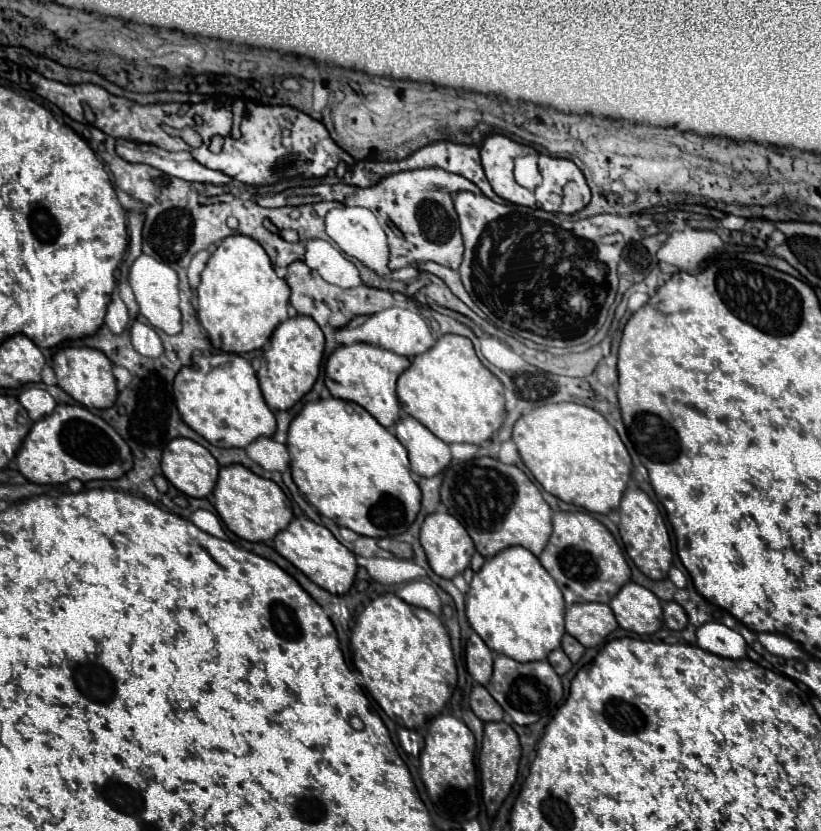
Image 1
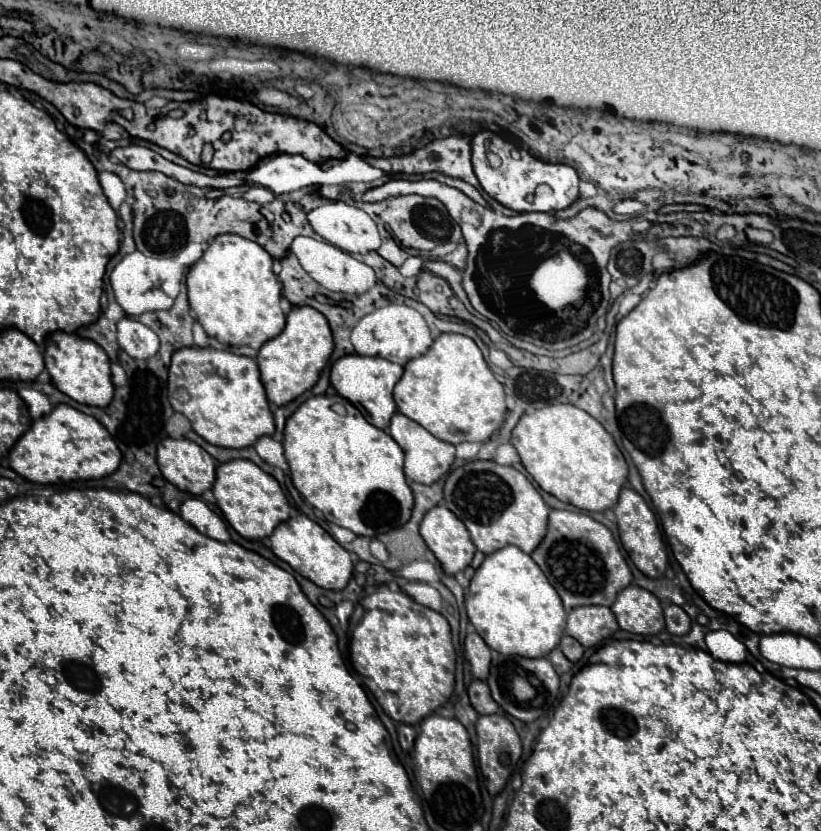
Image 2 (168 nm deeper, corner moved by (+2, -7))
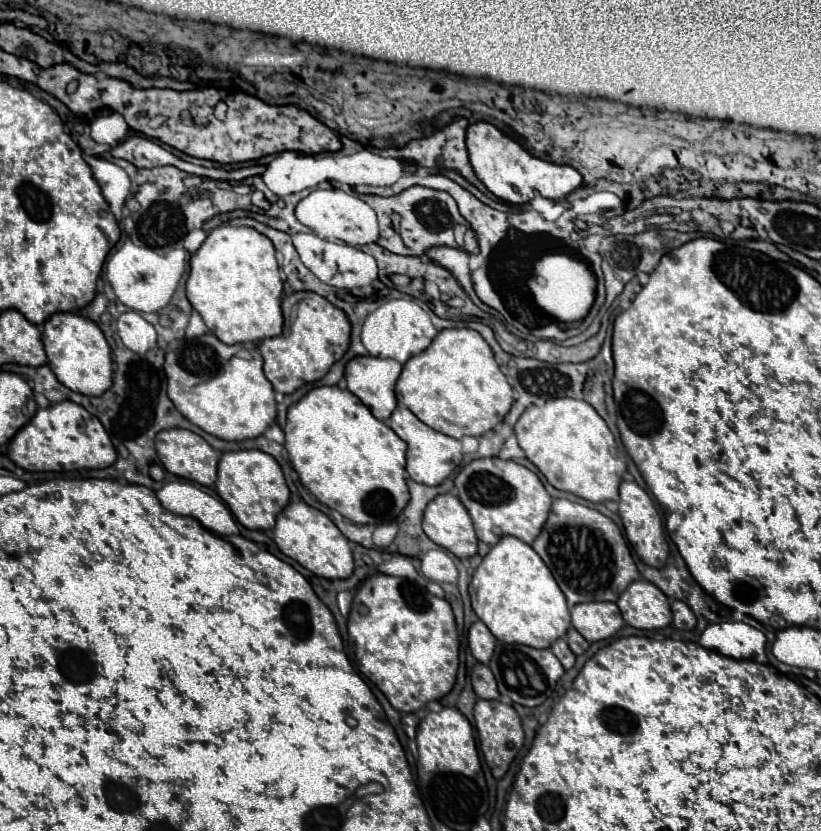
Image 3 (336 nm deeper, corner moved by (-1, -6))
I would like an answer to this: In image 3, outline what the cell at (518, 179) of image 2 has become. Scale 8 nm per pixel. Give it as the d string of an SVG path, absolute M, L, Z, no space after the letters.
M490 122L470 124L466 130L466 148L470 156L470 164L482 184L510 204L526 204L534 198L534 192L548 200L564 200L572 190L582 184L582 176L572 166L560 166L552 162L544 162L528 154L518 142L504 136Z

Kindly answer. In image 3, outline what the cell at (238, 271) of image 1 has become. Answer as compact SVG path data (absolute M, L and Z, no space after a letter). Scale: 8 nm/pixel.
M223 224L216 226L204 244L190 258L192 272L186 282L186 296L194 310L202 316L208 330L218 336L224 344L244 344L244 342L260 342L270 336L278 336L282 332L282 280L280 268L276 262L276 252L264 234L248 226L232 226Z

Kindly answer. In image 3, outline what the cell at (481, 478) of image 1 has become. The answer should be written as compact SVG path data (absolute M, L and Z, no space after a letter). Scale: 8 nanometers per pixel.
M500 458L472 460L458 472L454 486L458 498L470 512L478 540L490 546L494 546L506 534L516 536L526 544L532 544L538 532L542 530L552 506L552 496L546 492L540 478L526 466L516 464L514 460Z

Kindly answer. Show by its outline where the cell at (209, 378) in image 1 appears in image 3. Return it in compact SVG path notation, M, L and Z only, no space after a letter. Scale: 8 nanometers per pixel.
M212 332L168 344L164 372L168 396L194 426L222 440L258 438L276 420L274 388L262 372L262 354L252 344L228 346Z

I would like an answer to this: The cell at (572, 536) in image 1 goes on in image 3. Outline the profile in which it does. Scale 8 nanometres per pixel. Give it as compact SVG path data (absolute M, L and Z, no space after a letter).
M556 498L552 502L550 516L532 542L532 548L554 574L570 608L592 600L616 602L626 586L640 578L630 548L614 520L590 506L566 498Z

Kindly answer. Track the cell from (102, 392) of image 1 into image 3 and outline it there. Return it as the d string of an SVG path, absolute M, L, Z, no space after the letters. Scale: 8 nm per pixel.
M56 312L44 322L42 342L48 356L48 364L56 378L70 390L100 396L112 384L112 356L110 346L96 322L74 312Z

